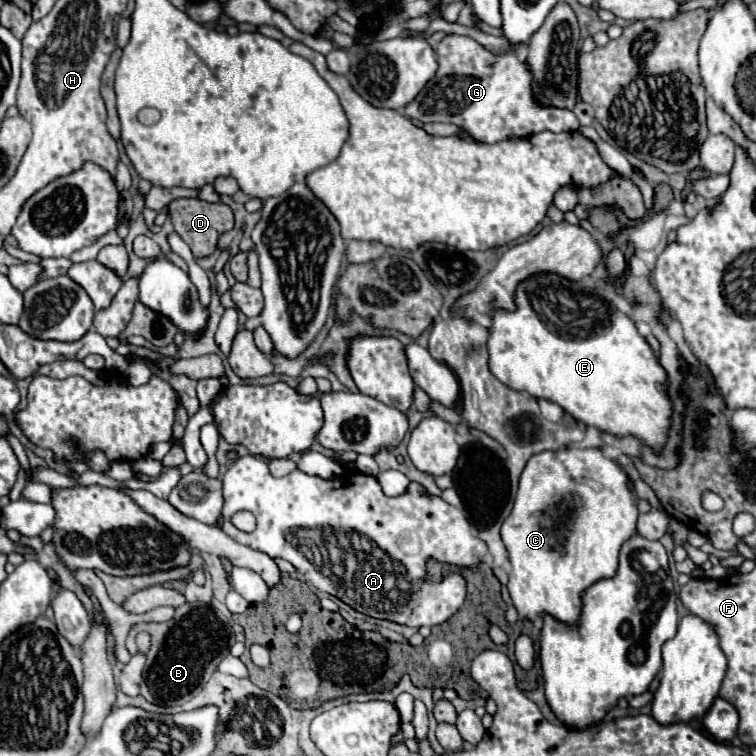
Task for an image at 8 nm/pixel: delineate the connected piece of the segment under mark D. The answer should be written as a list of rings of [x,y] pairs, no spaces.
[[[174,199],[168,205],[174,231],[190,245],[194,257],[210,257],[224,231],[234,227],[232,209],[224,203]]]

